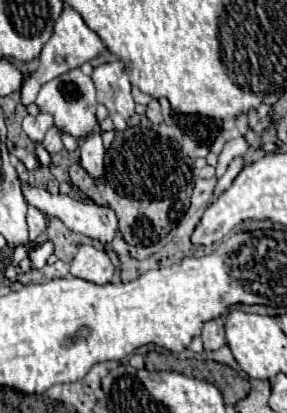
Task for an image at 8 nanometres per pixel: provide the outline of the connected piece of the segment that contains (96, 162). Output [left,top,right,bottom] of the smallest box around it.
[80,132,104,178]

